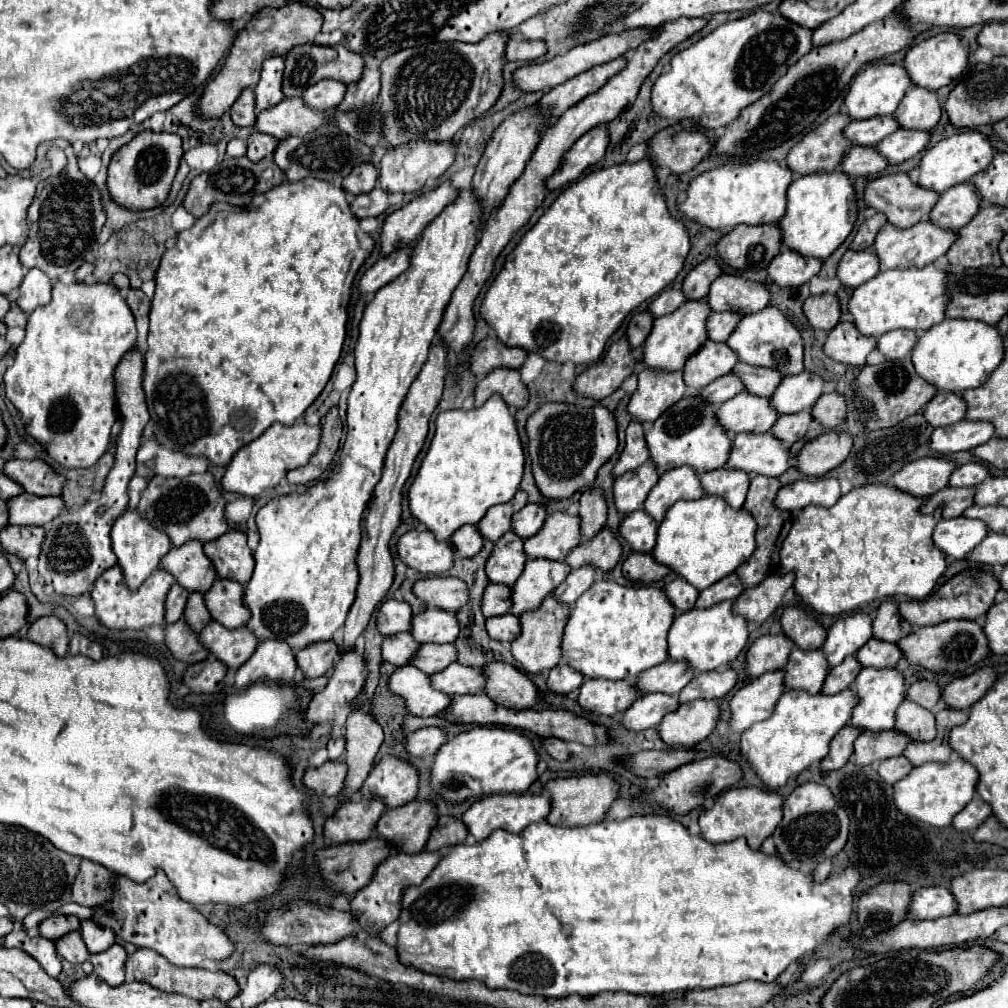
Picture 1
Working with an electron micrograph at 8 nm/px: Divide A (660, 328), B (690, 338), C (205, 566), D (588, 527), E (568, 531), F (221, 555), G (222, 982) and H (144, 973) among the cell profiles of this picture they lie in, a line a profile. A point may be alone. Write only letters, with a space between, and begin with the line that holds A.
A B
C
D
E
F
G H

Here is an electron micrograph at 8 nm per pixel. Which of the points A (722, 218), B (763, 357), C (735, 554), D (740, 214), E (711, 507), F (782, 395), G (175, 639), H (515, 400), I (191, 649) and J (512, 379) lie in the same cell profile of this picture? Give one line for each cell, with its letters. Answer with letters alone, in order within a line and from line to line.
A D
B
C E
F
G I
H J

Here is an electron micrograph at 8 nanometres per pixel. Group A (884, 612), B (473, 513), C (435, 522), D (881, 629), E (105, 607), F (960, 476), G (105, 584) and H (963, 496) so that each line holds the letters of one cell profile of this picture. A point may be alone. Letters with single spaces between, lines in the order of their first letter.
A D
B C
E G
F
H

